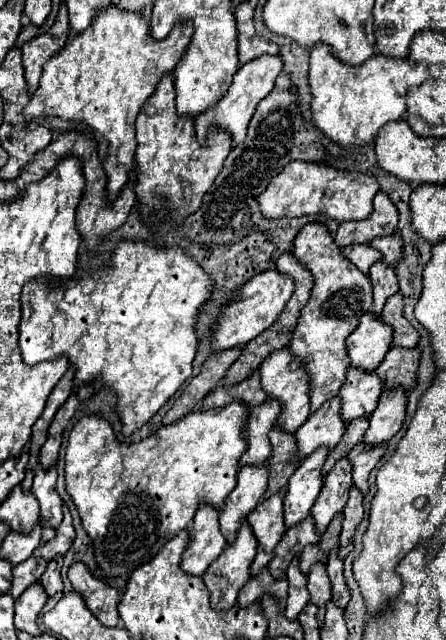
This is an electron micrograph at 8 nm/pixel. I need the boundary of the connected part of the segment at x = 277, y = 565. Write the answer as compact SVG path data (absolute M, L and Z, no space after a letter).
M309 516L307 520L301 520L299 524L295 524L295 528L289 528L283 534L279 548L275 548L275 560L271 560L271 564L267 566L269 572L275 578L285 576L285 570L293 554L299 554L299 550L303 550L307 544L317 544L317 542L319 542L319 534L315 532L315 520L311 520Z

